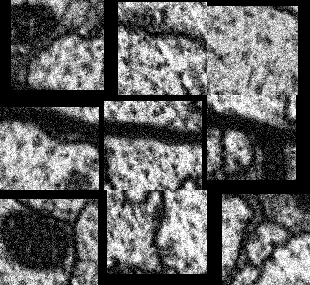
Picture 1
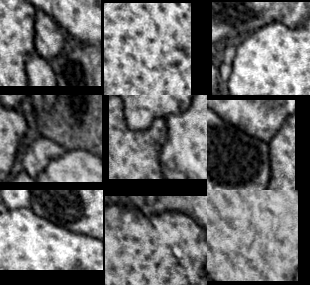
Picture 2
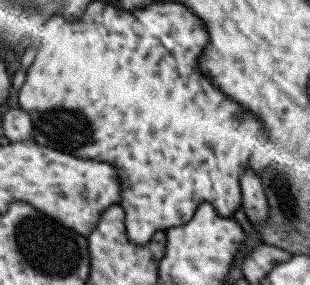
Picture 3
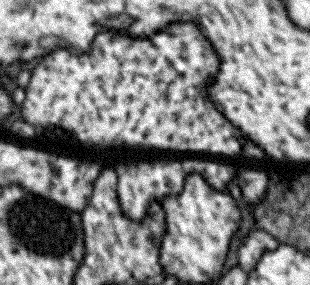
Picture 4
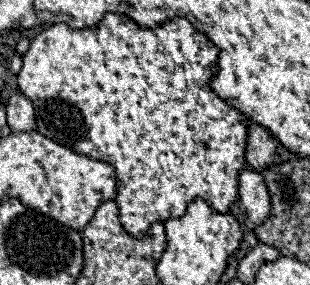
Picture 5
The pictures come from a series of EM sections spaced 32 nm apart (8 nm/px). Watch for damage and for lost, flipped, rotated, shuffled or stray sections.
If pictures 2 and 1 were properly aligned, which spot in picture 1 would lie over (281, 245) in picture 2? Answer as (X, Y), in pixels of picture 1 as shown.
(279, 79)

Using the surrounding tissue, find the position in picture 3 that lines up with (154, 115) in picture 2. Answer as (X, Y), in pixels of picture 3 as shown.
(154, 228)

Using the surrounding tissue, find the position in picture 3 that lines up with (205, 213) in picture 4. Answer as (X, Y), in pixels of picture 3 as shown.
(209, 238)

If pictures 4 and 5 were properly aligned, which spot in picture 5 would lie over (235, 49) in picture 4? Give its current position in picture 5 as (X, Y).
(230, 32)

